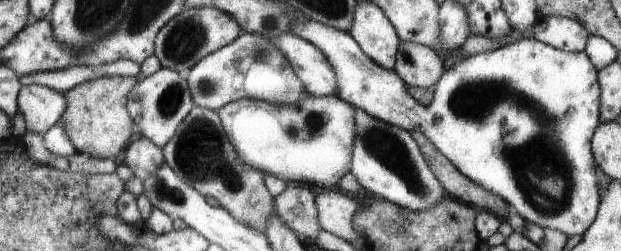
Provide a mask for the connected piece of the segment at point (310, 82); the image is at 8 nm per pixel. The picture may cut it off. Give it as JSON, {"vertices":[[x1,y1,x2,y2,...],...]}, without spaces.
{"vertices":[[281,33,267,39,287,57,299,81,303,81,307,94,323,97,337,95,338,78,335,77,334,66,317,45,292,33]]}

